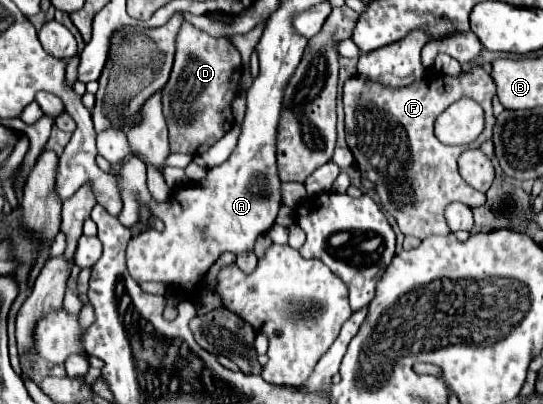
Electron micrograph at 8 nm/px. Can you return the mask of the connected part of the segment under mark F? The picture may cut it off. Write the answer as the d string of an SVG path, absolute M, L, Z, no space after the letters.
M471 65L471 69L461 71L459 77L447 77L437 71L431 71L427 77L403 89L391 89L357 75L351 75L343 83L345 133L357 169L361 171L361 177L375 181L381 205L397 219L401 233L417 239L451 233L443 217L443 211L451 201L461 201L467 207L481 207L485 203L485 193L467 185L457 171L457 159L467 149L463 149L463 145L447 147L435 139L433 123L437 115L461 97L469 97L483 107L485 129L479 139L469 145L469 149L479 149L483 141L491 139L495 123L491 109L495 83L483 67Z

